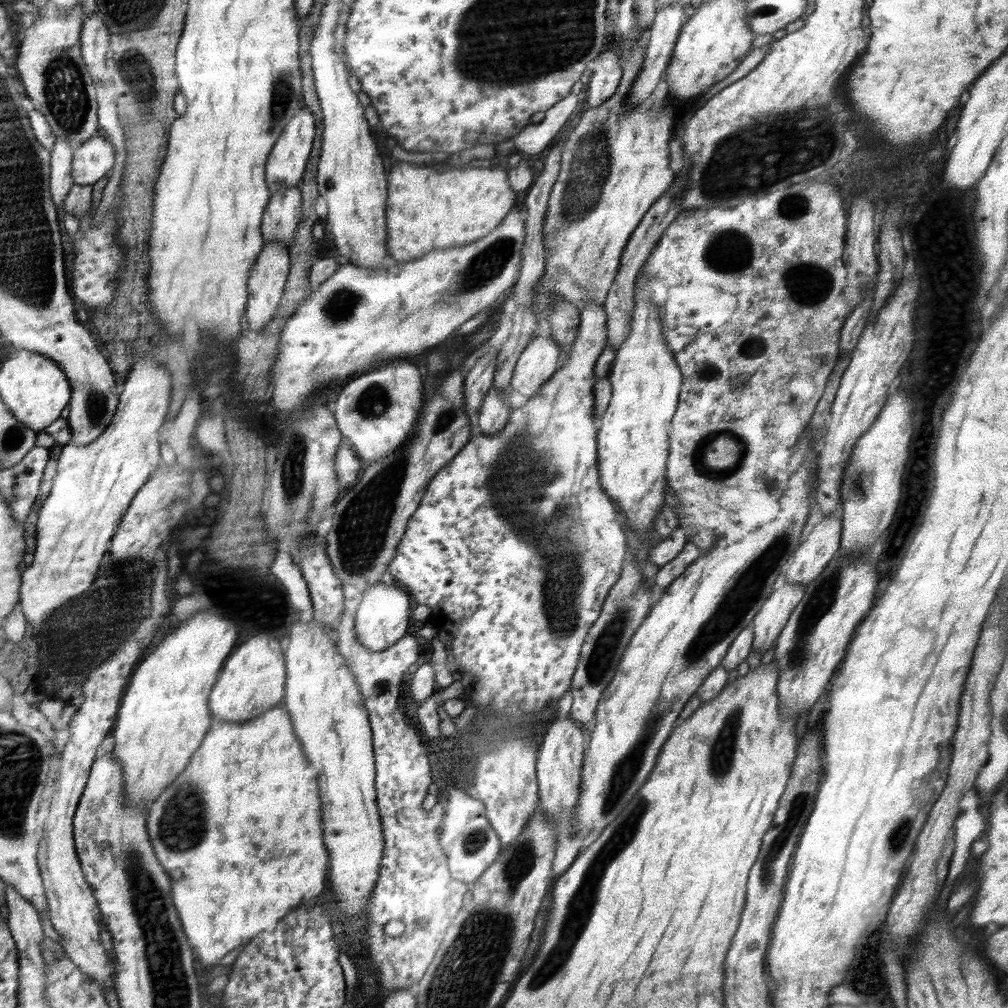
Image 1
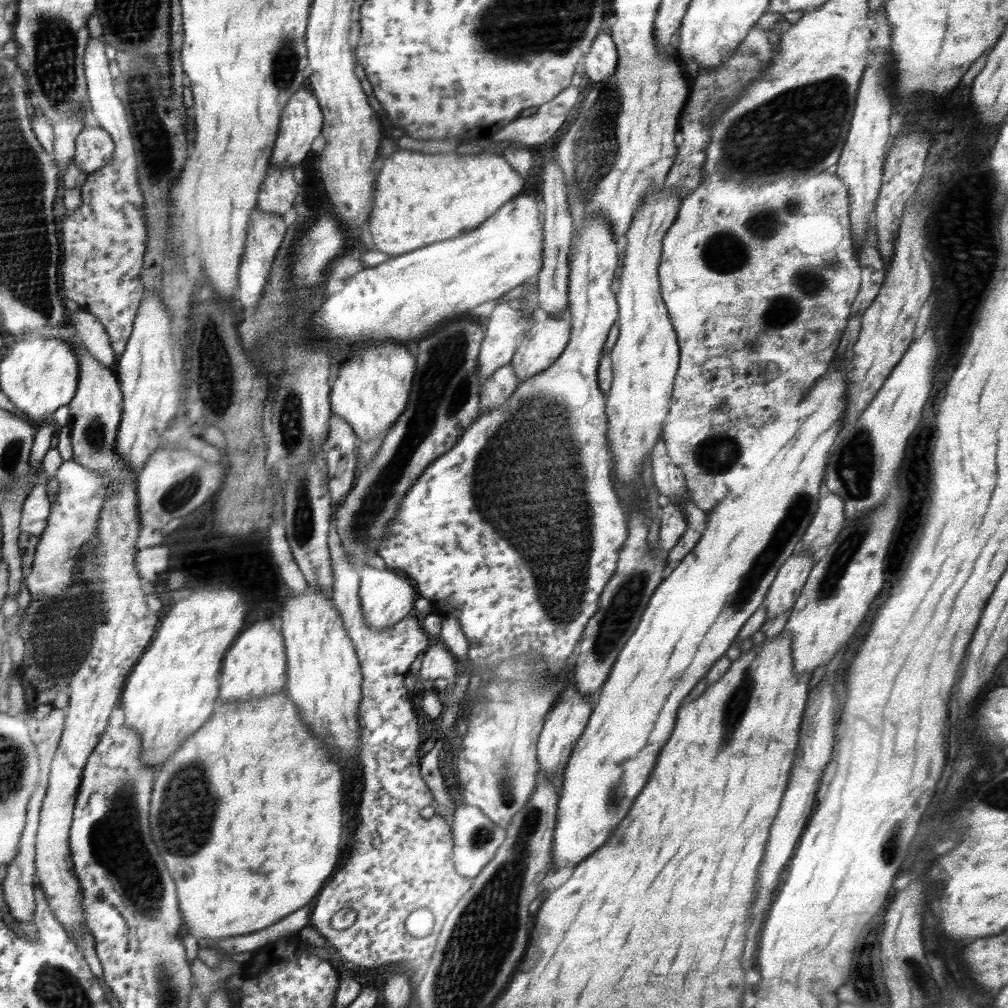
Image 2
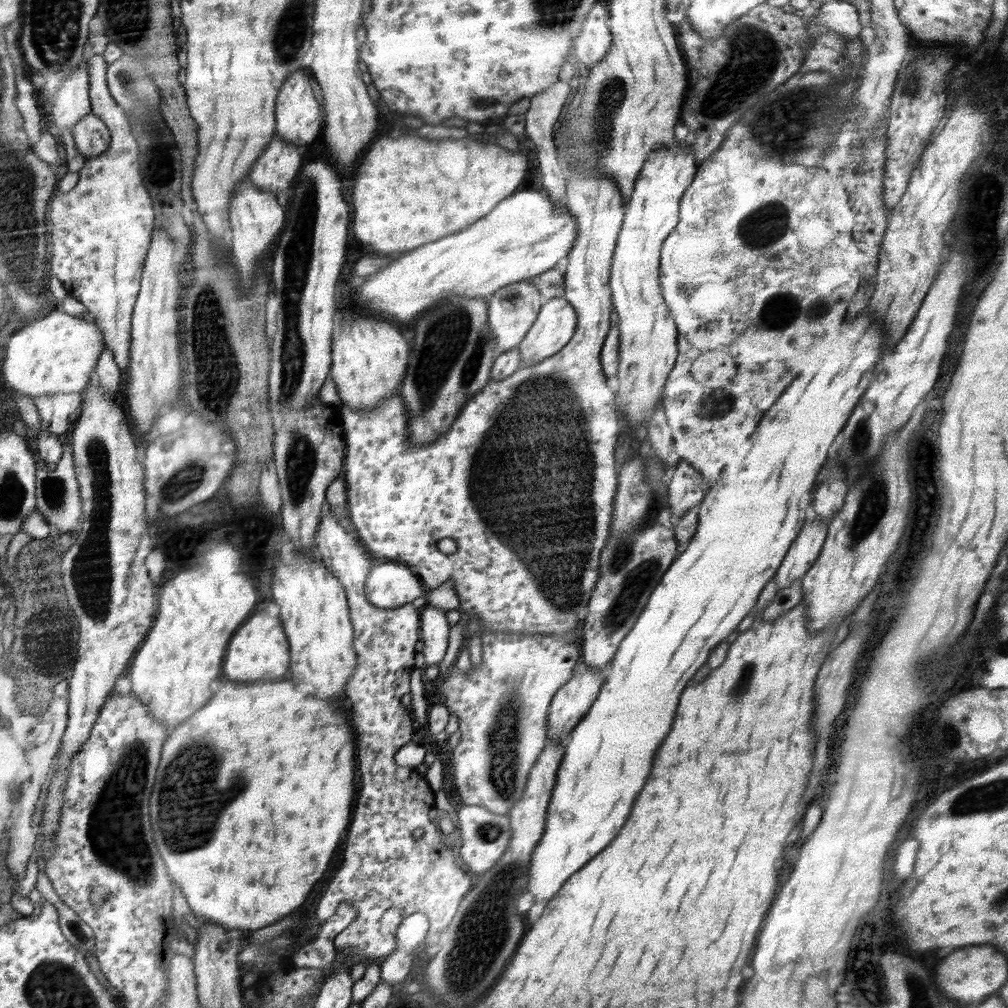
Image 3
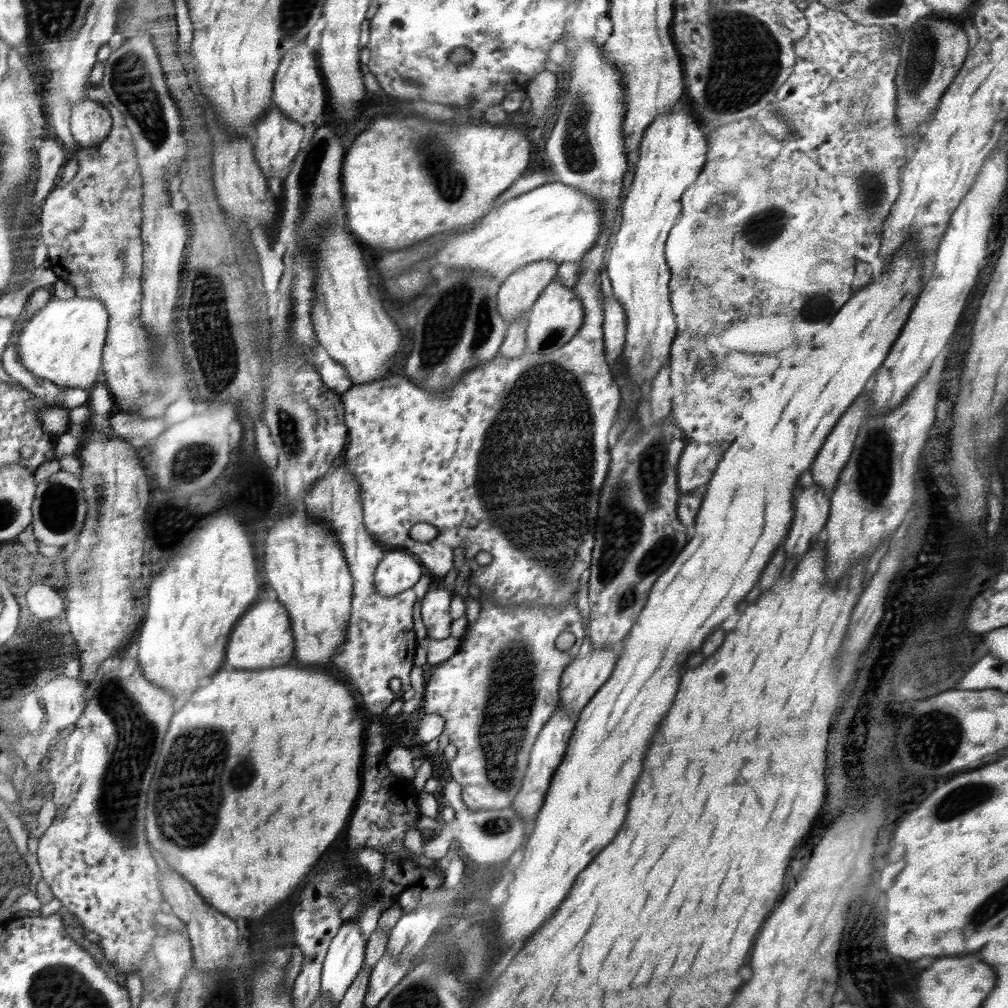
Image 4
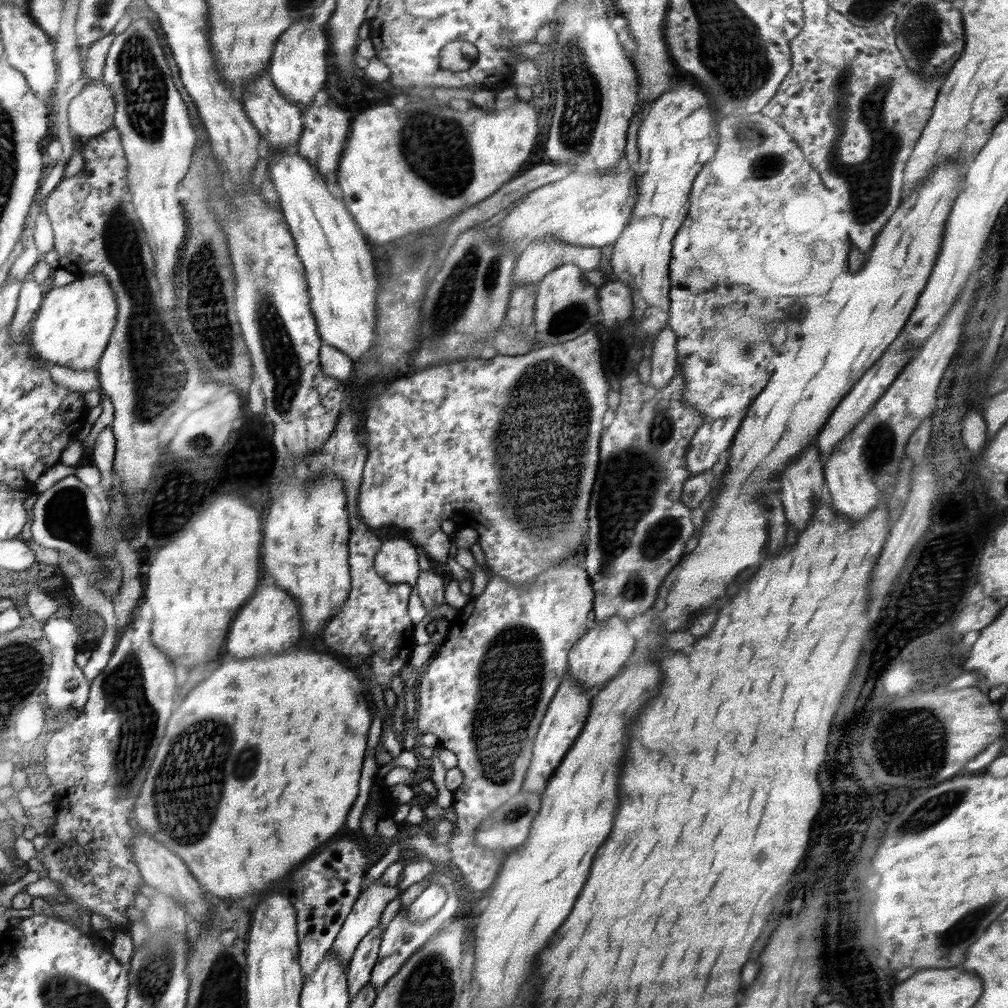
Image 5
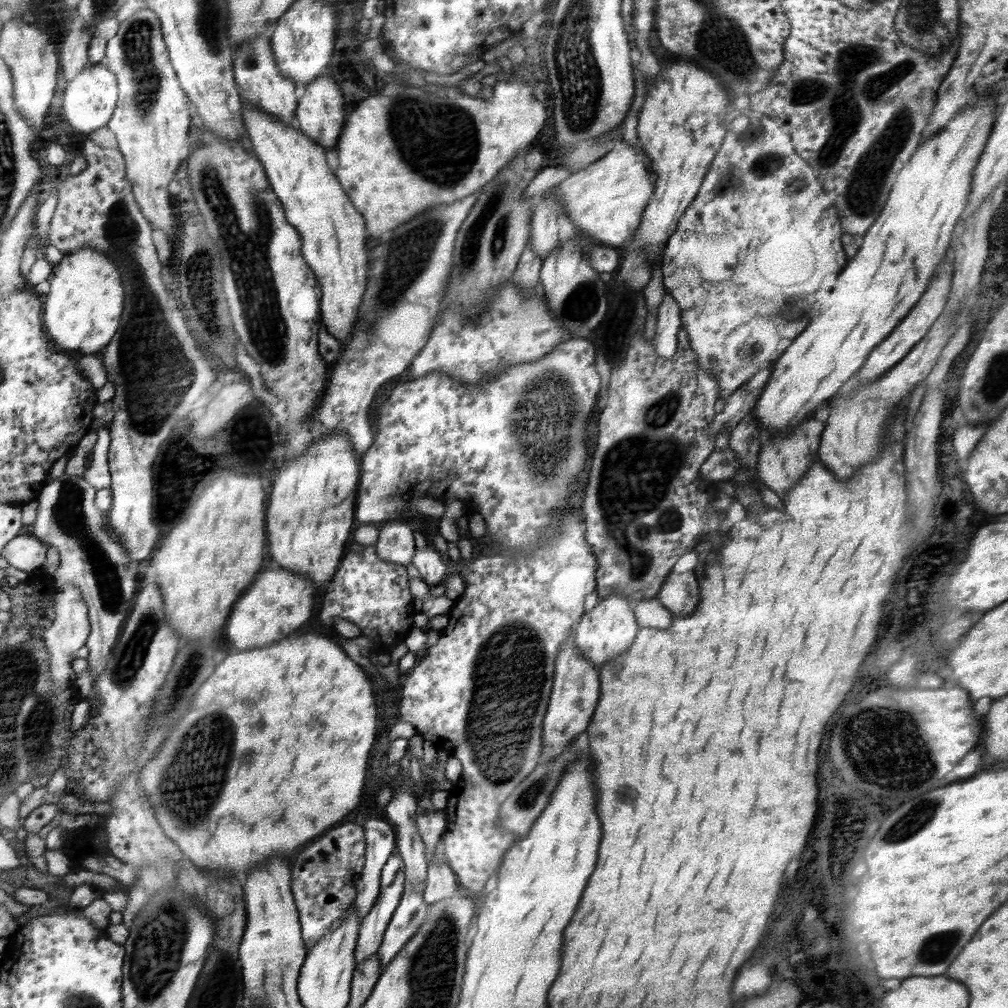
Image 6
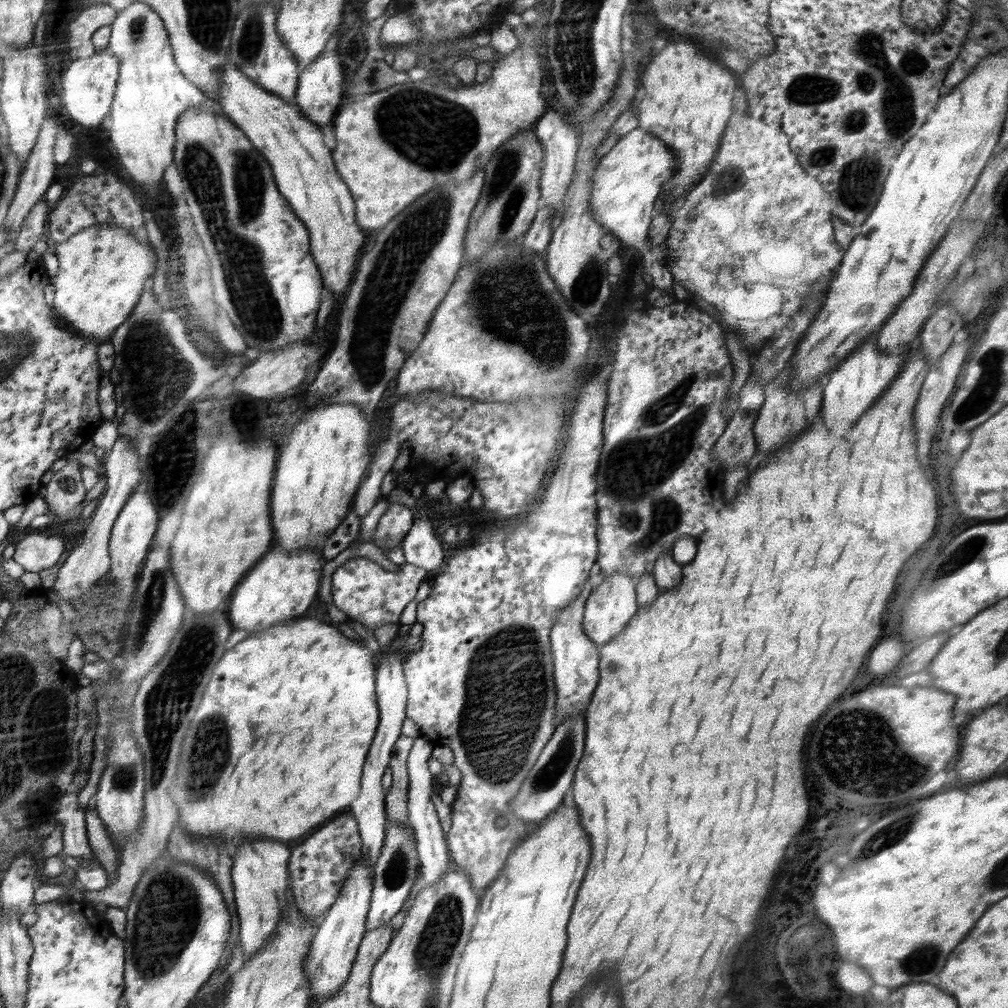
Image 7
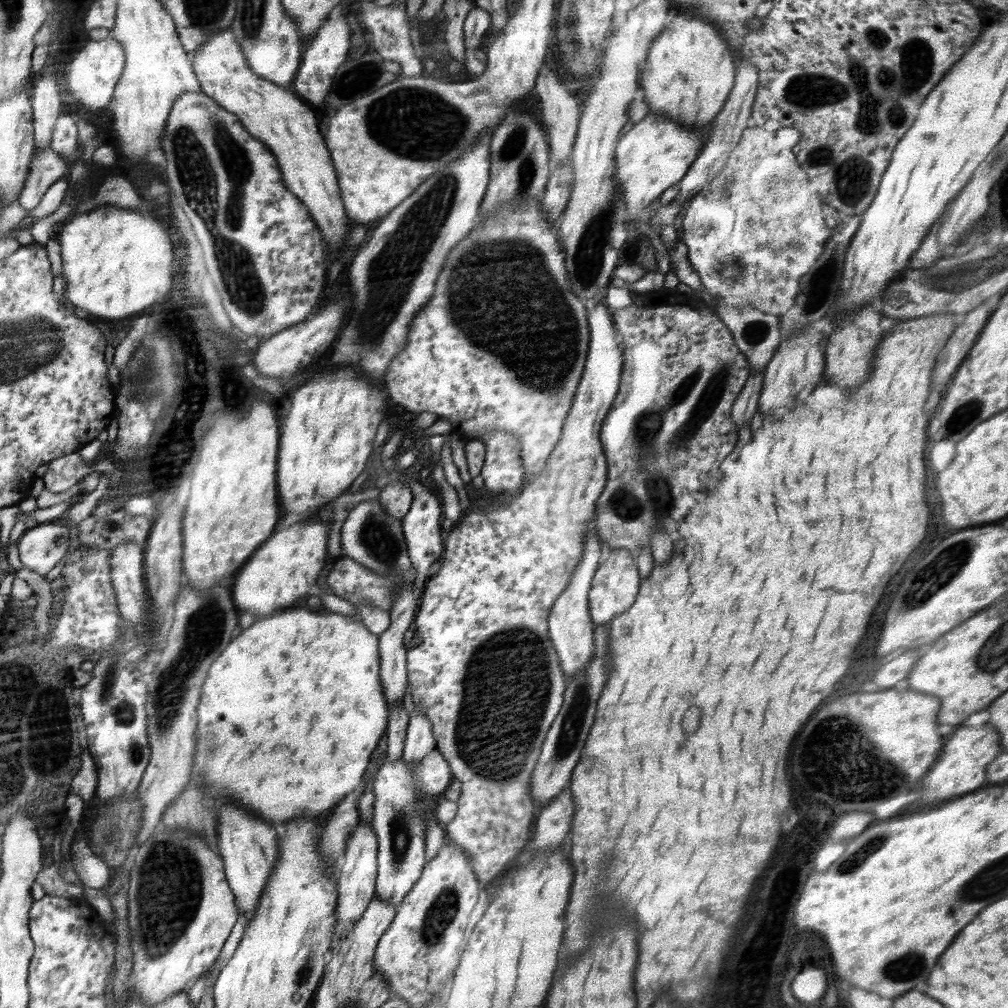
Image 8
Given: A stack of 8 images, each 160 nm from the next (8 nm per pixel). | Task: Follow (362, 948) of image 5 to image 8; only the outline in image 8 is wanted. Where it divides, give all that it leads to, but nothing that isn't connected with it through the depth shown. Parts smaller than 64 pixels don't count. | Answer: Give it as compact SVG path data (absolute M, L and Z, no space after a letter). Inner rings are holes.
M436 748L419 764L407 764L403 758L385 762L377 770L373 780L376 794L375 814L371 827L377 836L377 878L375 895L397 908L419 882L427 865L426 828L427 818L434 815L438 794L448 788L452 772L448 761Z

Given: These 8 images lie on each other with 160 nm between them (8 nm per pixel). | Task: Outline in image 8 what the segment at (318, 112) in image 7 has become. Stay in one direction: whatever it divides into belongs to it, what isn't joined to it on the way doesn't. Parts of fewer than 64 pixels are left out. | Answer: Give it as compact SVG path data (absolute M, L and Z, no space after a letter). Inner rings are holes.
M337 9L333 18L323 22L323 26L304 51L303 64L300 65L299 76L295 78L292 89L300 94L305 102L310 102L312 106L320 106L326 100L326 96L330 92L332 76L336 74L340 64L346 64L346 56L350 50L350 30L348 30L347 21L347 18L344 18L344 12Z

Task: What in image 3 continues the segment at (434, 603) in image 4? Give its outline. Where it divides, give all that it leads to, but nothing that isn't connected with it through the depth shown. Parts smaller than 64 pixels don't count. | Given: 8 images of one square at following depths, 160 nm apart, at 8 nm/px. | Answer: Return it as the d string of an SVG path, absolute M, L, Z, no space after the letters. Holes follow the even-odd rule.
M426 604L420 613L422 616L419 634L424 642L422 654L426 659L425 667L439 665L443 663L449 645L451 628L446 611Z

